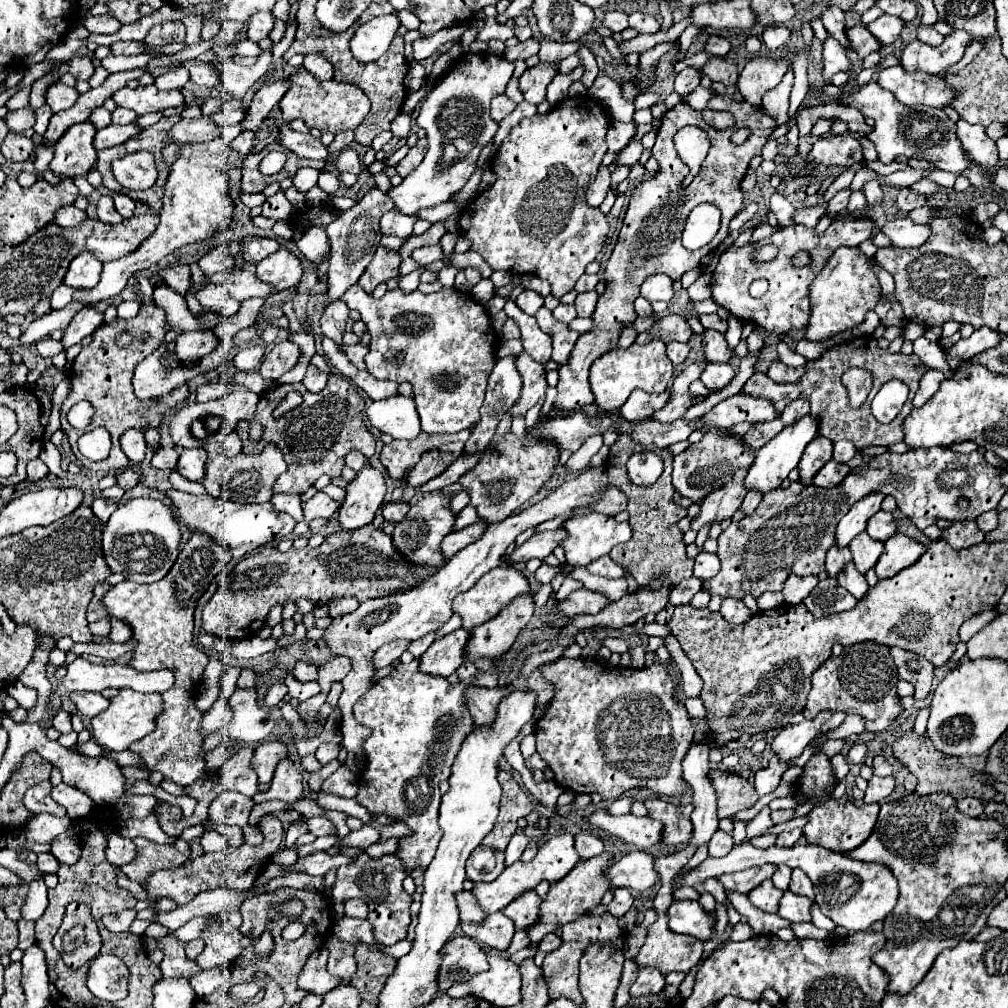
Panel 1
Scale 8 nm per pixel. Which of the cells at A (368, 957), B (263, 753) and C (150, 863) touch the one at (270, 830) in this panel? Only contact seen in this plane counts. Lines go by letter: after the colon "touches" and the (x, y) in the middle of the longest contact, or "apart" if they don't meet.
A: apart
B: apart
C: touches (163, 868)

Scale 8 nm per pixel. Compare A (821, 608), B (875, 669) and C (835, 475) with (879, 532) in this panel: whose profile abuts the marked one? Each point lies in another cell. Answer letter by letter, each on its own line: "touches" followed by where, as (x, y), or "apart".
A: apart
B: apart
C: apart

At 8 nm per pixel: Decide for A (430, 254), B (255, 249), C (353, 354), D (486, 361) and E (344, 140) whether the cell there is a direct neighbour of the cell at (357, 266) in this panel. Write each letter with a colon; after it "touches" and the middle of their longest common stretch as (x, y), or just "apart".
A: apart
B: apart
C: apart
D: touches (348, 289)
E: apart

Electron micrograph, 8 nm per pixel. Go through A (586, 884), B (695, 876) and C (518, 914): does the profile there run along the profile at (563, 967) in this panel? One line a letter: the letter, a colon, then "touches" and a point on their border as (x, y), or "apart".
A: touches (573, 920)
B: apart
C: apart

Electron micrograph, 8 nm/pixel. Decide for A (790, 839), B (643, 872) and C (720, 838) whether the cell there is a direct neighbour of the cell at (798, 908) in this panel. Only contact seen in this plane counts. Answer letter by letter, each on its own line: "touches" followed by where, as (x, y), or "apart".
A: apart
B: apart
C: apart

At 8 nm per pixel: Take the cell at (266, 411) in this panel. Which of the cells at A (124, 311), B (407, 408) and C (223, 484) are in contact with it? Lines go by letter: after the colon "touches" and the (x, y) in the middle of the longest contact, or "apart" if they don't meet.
A: apart
B: touches (365, 414)
C: touches (285, 463)

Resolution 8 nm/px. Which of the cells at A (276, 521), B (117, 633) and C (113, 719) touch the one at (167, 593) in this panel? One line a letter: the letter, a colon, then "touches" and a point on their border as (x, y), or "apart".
A: touches (215, 541)
B: touches (125, 623)
C: touches (153, 723)

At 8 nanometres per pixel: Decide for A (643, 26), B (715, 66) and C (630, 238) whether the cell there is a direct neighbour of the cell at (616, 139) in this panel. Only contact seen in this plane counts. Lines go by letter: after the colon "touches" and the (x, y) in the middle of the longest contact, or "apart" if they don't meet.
A: apart
B: apart
C: apart

